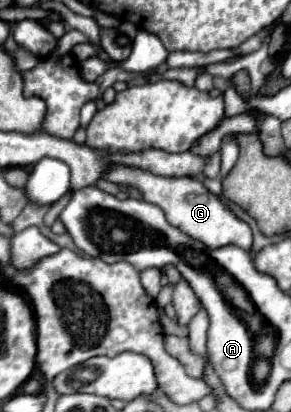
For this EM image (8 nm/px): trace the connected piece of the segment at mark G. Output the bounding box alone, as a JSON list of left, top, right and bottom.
[105,167,253,251]

